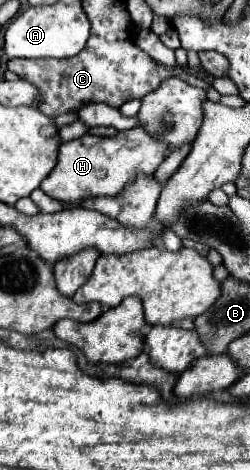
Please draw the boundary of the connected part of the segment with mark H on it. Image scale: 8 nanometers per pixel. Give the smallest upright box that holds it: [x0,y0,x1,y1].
[41,128,169,204]

